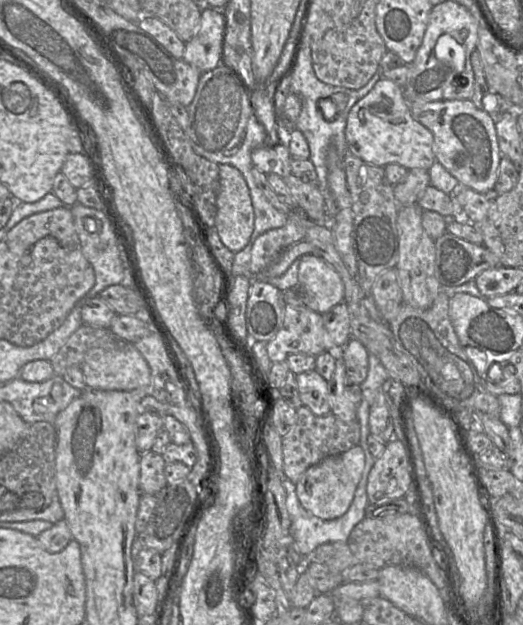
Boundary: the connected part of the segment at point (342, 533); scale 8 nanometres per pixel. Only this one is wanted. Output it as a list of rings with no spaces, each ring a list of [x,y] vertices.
[[[367,446],[364,448],[364,451],[365,467],[362,472],[360,482],[355,491],[353,501],[348,511],[339,518],[332,520],[323,520],[309,513],[303,508],[303,506],[299,502],[299,499],[296,494],[296,484],[286,477],[283,478],[283,486],[286,491],[286,507],[292,523],[292,537],[294,539],[296,551],[301,556],[312,555],[314,550],[318,546],[325,543],[346,543],[353,528],[365,518],[365,510],[369,504],[366,493],[367,477],[377,458],[375,458],[369,453]]]

